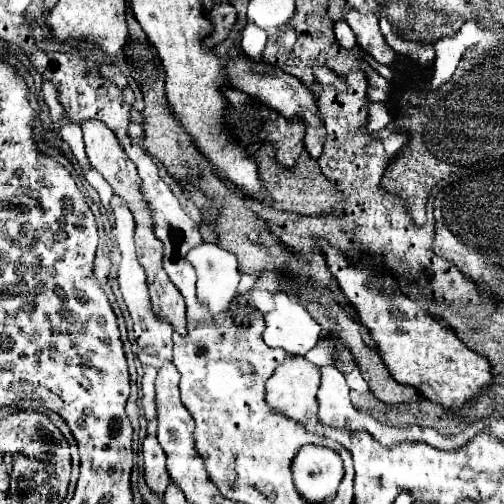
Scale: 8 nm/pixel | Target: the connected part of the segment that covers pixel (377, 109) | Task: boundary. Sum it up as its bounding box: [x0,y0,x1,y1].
[368,103,392,131]

